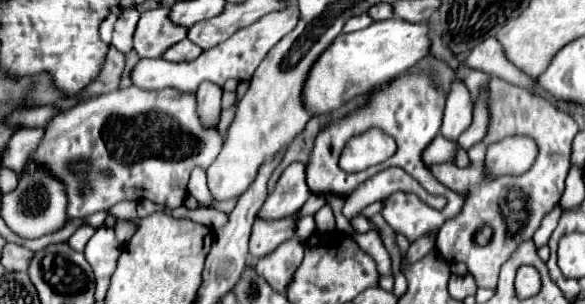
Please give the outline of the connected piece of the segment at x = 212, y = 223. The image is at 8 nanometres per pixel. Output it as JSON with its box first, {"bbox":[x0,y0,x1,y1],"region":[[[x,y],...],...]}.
{"bbox":[173,206,229,228],"region":[[[181,206],[181,208],[177,208],[175,212],[173,212],[173,216],[175,218],[191,218],[191,220],[195,220],[195,222],[199,222],[199,224],[205,224],[205,226],[209,226],[209,228],[223,228],[227,222],[229,222],[229,214],[225,214],[225,212],[219,212],[219,210],[215,210],[215,208],[199,208],[199,210],[187,210],[185,206]]]}

